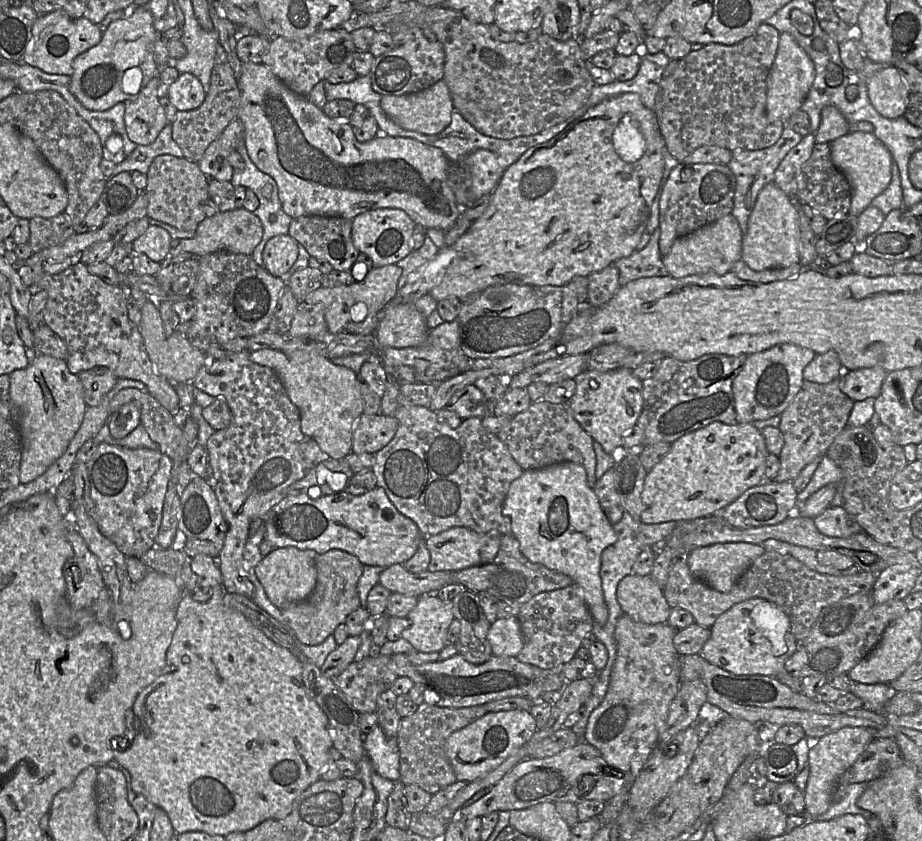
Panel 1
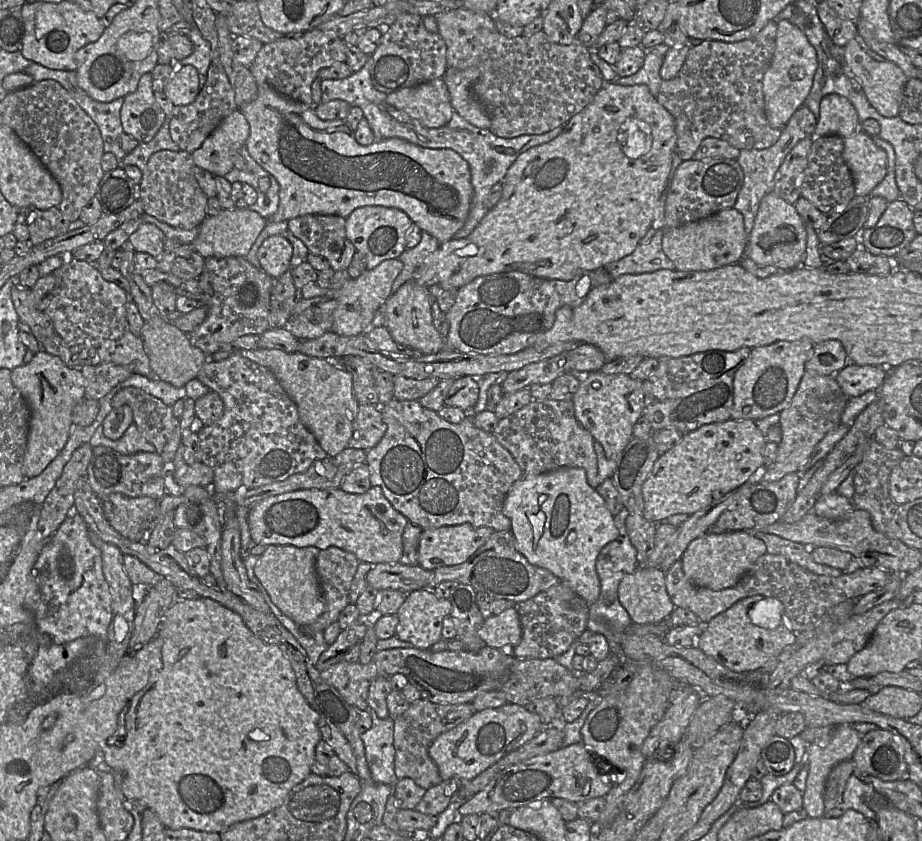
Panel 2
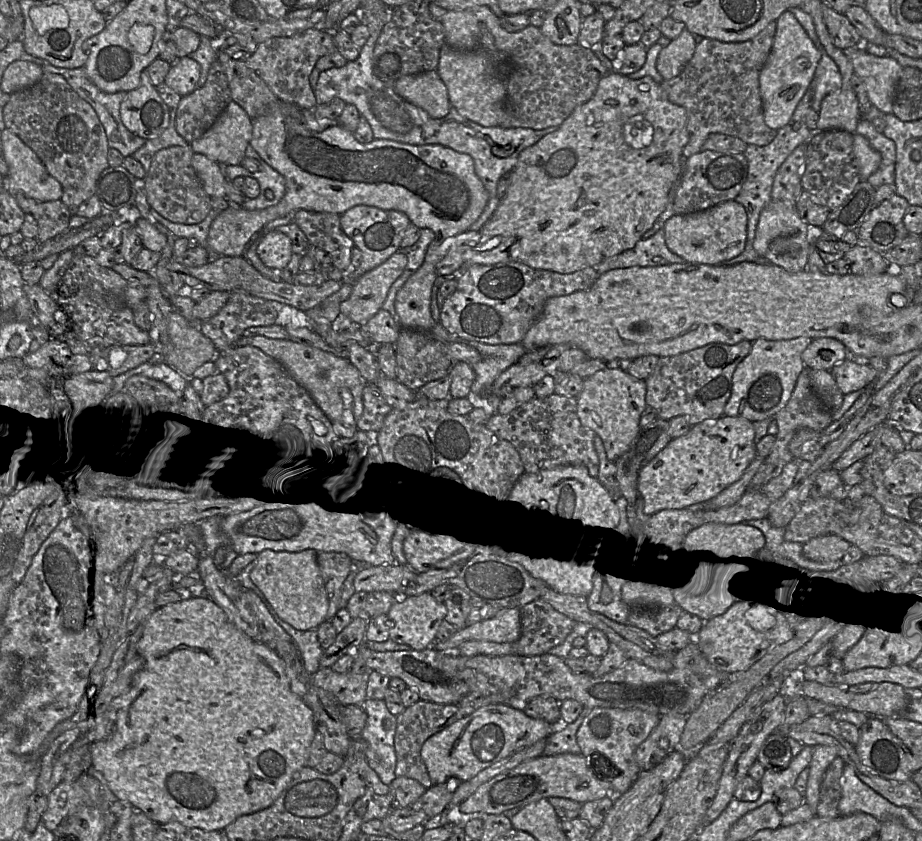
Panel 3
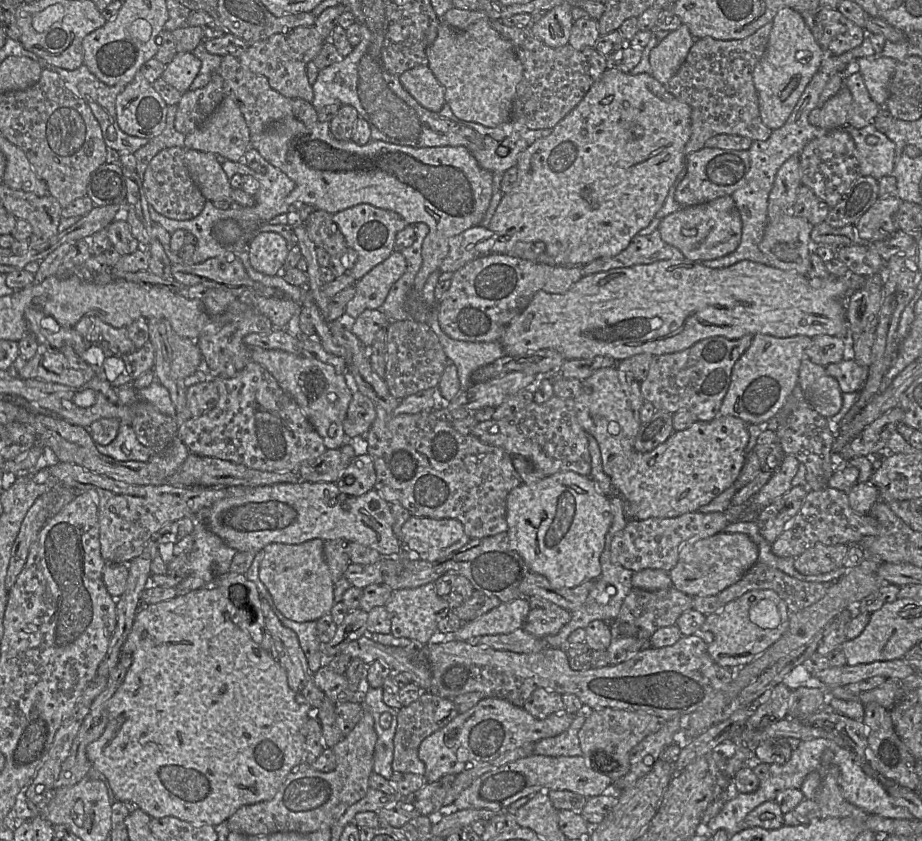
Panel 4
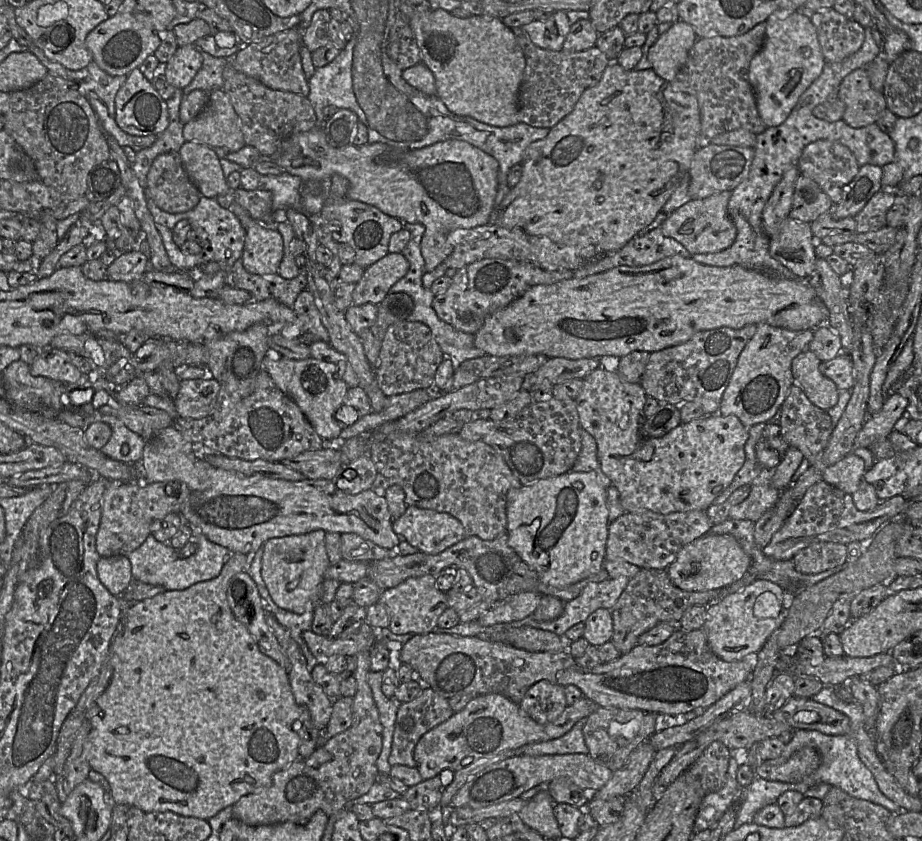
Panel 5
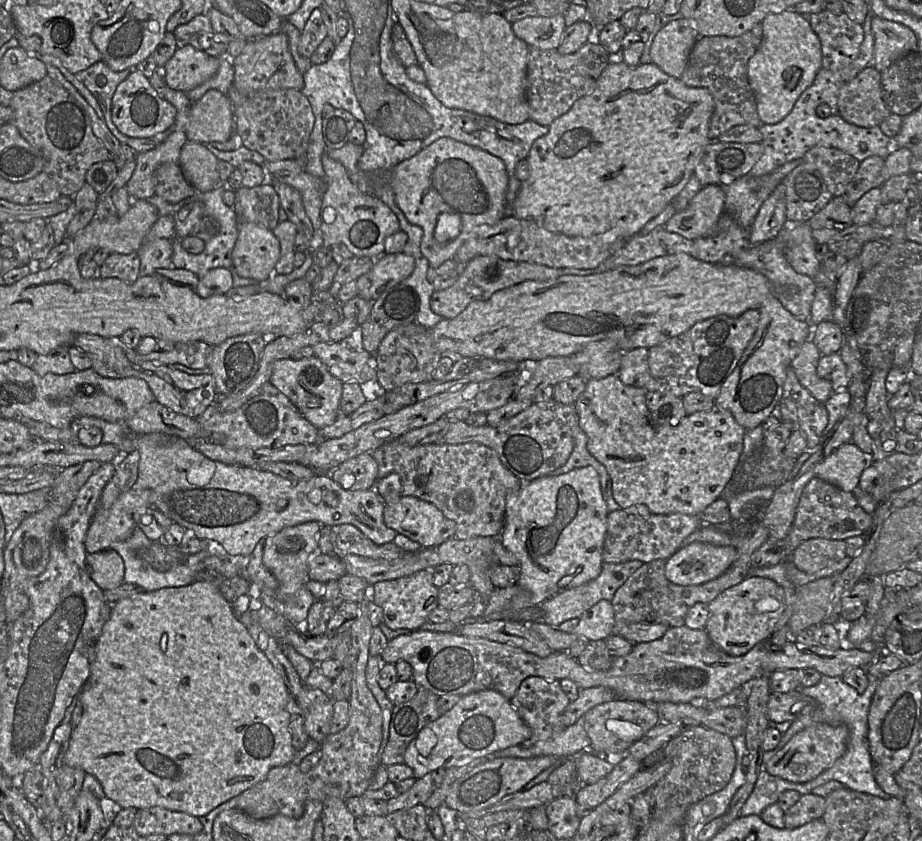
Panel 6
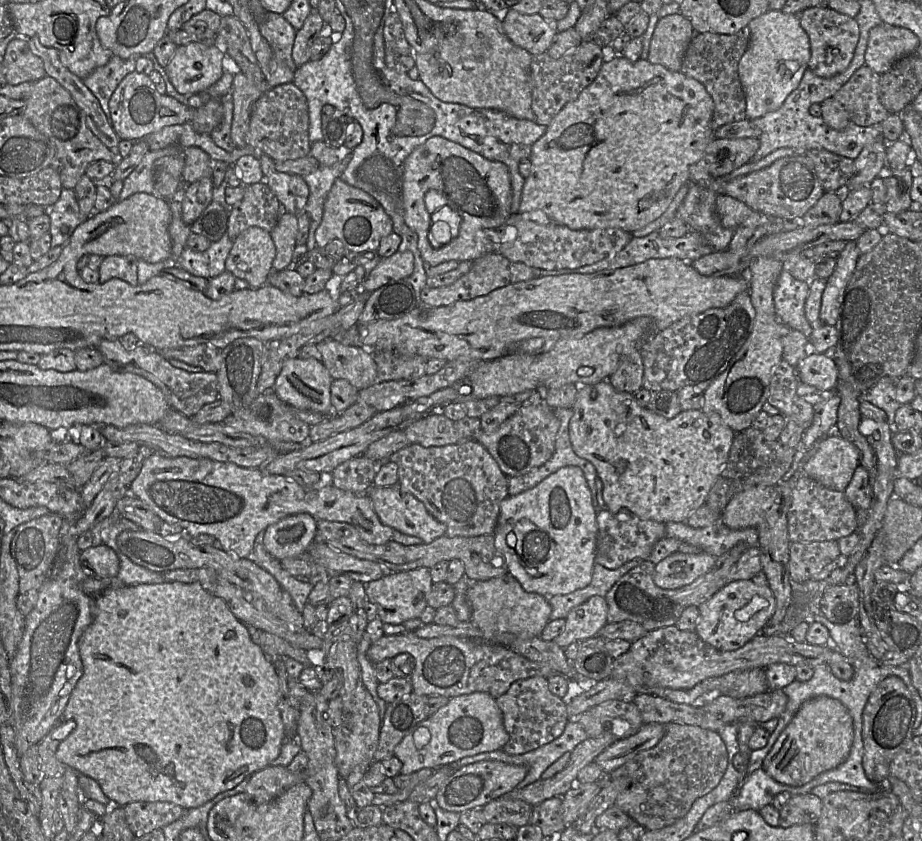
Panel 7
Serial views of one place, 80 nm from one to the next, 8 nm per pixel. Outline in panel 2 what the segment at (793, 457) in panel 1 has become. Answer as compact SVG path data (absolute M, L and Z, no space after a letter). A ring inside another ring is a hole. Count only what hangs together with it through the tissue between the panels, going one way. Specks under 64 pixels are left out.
M806 371L790 405L779 413L778 425L782 439L774 463L760 472L760 482L776 482L789 473L799 472L811 457L823 437L841 424L849 397L844 394L834 376Z

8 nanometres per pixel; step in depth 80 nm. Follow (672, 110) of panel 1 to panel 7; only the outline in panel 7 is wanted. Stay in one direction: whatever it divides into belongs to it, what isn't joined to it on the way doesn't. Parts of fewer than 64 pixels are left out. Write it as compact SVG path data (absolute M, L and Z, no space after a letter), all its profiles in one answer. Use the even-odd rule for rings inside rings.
M748 26L734 34L695 33L681 65L681 72L702 83L714 102L711 126L716 131L725 124L746 118L746 100L738 75L738 64L750 42Z

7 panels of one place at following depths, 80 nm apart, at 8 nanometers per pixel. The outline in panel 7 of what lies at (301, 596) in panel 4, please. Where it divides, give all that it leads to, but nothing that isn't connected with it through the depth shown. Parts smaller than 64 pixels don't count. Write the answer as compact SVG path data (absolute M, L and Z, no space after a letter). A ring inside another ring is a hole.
M307 513L287 516L265 530L266 551L277 560L299 556L309 549L317 533L317 520Z

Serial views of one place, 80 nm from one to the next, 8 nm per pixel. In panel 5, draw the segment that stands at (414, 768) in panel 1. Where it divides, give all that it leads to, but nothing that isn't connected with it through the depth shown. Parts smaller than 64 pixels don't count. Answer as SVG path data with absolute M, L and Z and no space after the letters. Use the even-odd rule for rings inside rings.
M425 687L421 693L412 701L398 705L394 732L391 744L391 752L388 762L391 766L405 765L416 767L416 761L413 758L413 750L418 740L429 730L448 720L454 714L450 707L448 699L442 697L430 687Z

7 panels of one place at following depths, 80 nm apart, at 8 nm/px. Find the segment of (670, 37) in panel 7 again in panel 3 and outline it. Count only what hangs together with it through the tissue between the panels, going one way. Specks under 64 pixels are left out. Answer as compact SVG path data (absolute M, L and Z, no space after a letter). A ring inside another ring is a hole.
M685 28L661 49L656 60L656 69L663 80L671 80L680 74L691 59L695 47L694 36Z

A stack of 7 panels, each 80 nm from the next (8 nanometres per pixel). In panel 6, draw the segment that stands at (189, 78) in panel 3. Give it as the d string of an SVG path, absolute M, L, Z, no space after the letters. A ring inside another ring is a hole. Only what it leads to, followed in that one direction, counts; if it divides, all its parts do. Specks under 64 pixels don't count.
M180 44L172 58L164 66L166 83L171 89L188 92L216 74L221 58L223 57L208 55L190 44Z

